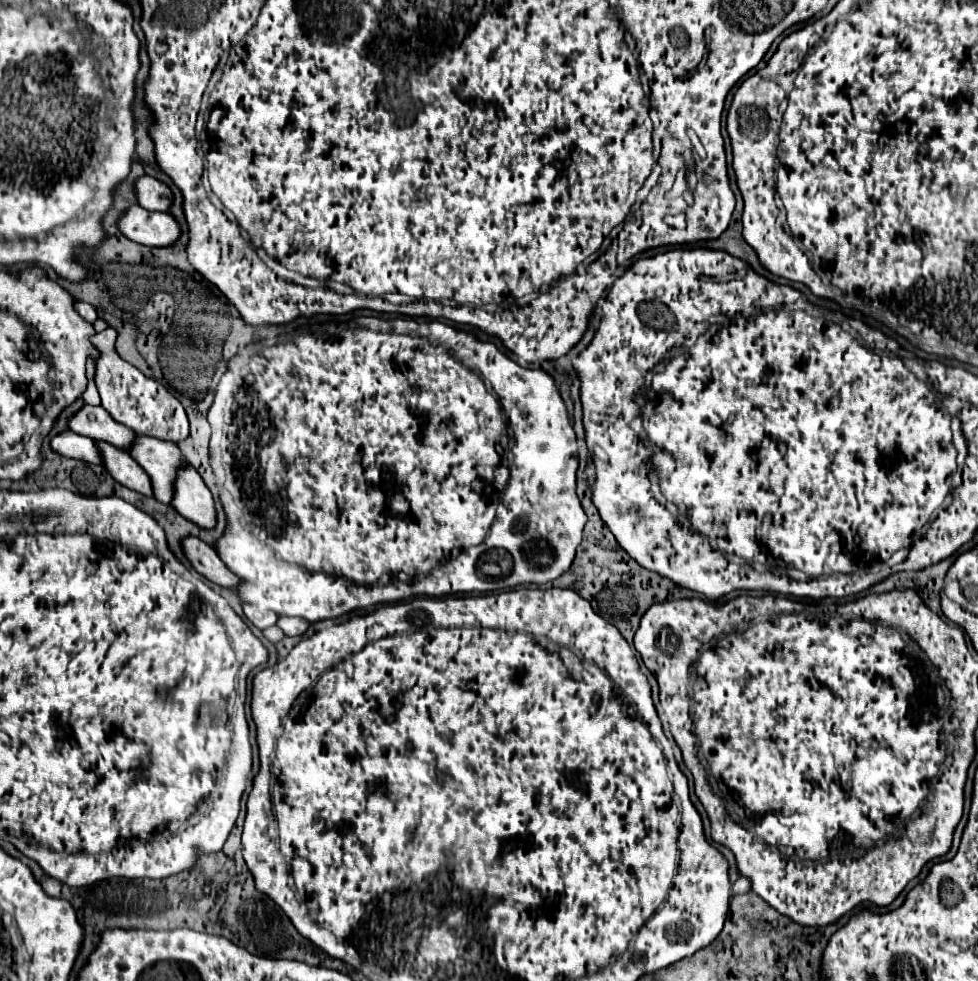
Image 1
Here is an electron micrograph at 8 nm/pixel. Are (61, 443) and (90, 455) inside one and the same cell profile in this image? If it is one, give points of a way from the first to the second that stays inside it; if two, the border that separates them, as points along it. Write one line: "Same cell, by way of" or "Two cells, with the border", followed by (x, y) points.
Same cell, by way of (76, 448)

